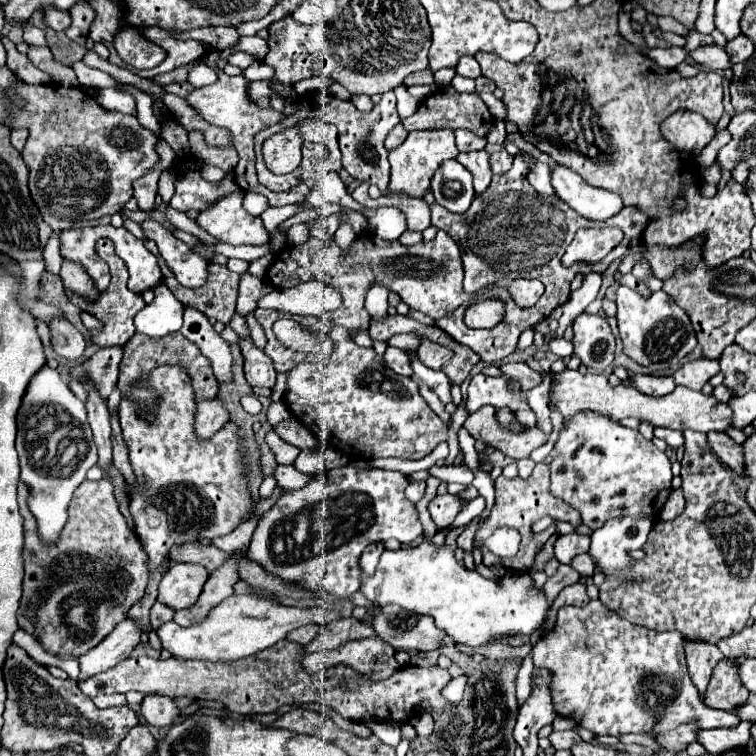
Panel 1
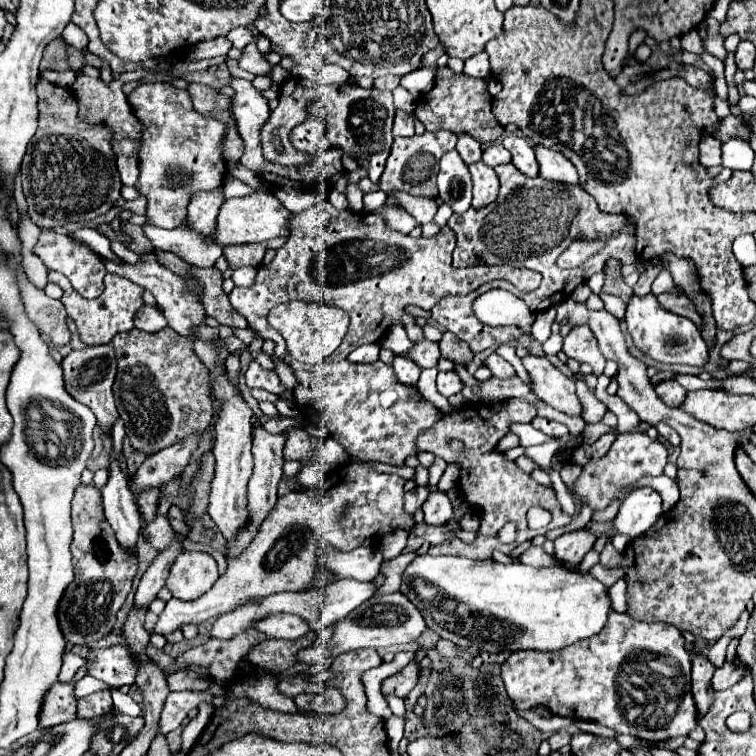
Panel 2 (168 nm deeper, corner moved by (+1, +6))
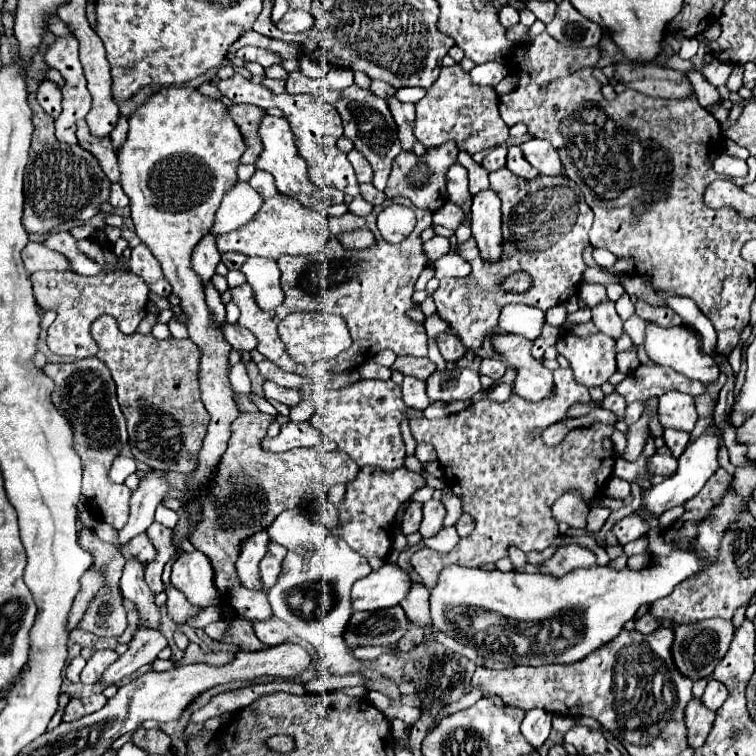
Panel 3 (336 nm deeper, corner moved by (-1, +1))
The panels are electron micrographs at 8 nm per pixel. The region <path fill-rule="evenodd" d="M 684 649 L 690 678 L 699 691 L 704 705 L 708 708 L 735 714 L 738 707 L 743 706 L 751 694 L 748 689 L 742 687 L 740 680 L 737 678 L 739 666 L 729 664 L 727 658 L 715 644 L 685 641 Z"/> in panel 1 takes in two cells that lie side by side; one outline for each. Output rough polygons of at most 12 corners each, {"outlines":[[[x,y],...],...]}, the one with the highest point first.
{"outlines":[[[685,641],[690,678],[703,698],[726,657],[715,644]],[[727,658],[714,667],[704,705],[735,714],[751,692]]]}

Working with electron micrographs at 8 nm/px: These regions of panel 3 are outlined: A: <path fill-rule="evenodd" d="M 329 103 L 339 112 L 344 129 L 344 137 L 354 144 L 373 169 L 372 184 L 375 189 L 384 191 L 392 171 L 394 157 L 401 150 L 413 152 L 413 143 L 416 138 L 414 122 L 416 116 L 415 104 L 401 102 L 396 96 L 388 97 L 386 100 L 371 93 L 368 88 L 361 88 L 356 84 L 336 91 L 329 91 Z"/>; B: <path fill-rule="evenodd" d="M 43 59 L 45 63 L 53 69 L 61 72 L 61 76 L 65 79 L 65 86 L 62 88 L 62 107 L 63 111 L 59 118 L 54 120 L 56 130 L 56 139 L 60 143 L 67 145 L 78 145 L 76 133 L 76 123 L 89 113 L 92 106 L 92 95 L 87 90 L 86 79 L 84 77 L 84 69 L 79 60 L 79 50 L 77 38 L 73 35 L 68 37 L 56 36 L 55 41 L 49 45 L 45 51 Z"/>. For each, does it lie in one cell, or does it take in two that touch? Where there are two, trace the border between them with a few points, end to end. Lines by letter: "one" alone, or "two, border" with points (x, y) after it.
A: two, border (386, 100), (388, 110), (397, 128), (397, 135), (402, 149)
B: one

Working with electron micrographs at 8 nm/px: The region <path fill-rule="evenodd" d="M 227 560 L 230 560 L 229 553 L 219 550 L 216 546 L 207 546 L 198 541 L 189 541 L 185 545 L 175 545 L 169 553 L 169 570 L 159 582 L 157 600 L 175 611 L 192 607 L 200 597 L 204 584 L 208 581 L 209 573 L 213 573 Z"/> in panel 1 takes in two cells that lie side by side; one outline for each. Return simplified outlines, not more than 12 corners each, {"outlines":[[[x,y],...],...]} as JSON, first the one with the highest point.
{"outlines":[[[189,541],[175,545],[170,563],[195,563],[213,573],[229,553]],[[170,563],[157,600],[180,611],[197,602],[209,572]]]}

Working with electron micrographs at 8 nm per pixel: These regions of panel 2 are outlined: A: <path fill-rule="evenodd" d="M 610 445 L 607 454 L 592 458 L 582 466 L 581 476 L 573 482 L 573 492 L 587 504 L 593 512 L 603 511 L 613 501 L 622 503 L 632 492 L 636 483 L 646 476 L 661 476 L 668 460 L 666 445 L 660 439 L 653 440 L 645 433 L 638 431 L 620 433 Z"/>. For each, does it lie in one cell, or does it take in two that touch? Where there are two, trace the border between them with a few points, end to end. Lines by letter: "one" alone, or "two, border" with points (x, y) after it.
A: one

